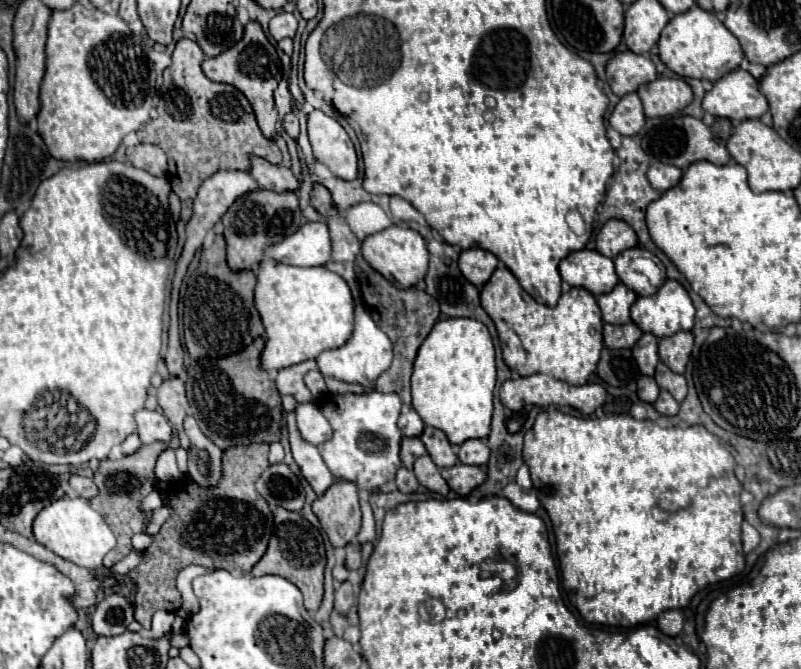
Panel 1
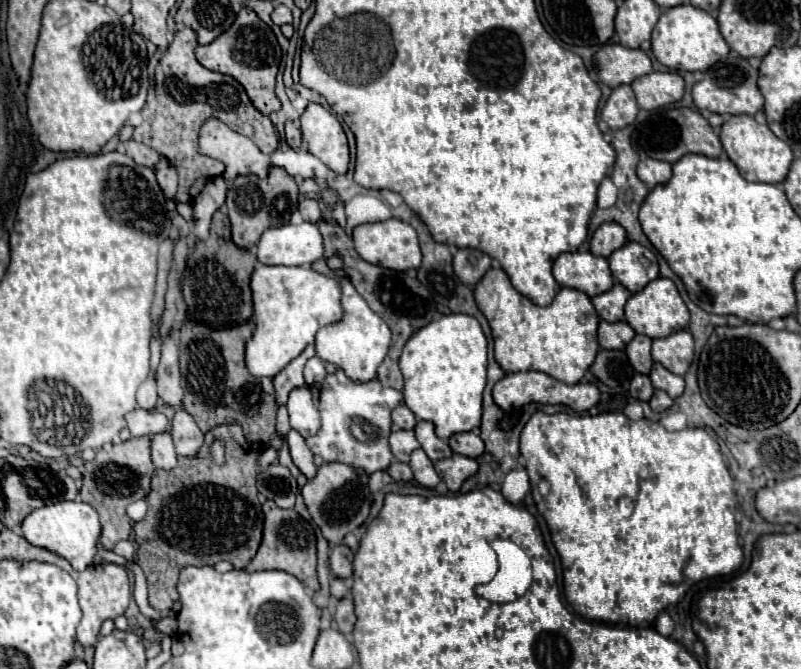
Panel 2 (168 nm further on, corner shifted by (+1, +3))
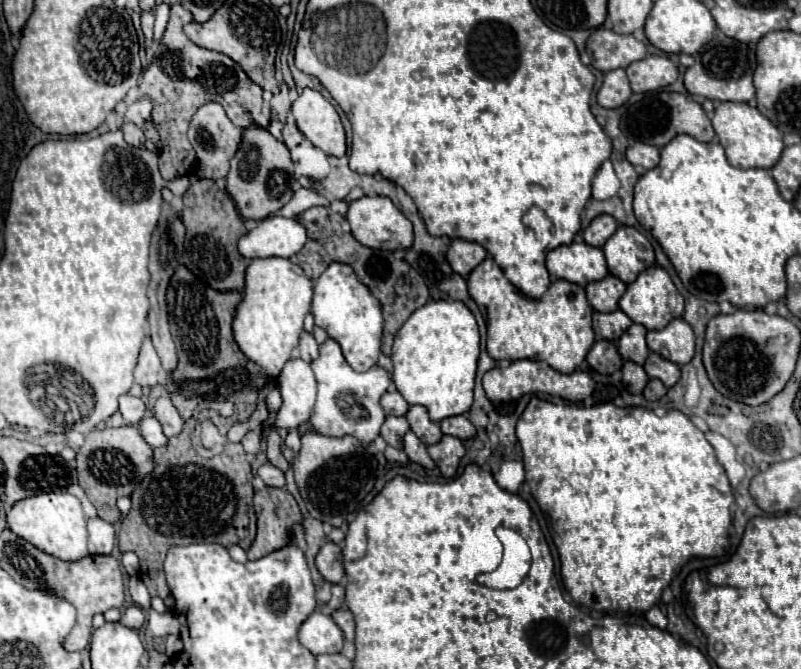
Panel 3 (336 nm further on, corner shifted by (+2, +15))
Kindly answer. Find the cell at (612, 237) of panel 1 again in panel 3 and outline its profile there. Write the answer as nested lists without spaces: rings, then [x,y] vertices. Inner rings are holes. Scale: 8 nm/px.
[[[598,215],[590,225],[588,229],[584,231],[584,241],[588,245],[594,245],[594,247],[602,247],[612,235],[614,231],[618,229],[618,221],[610,215]]]

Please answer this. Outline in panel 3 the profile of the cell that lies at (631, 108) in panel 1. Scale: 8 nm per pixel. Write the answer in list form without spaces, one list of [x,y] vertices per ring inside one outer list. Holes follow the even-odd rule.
[[[614,69],[604,75],[604,83],[596,95],[598,105],[604,109],[616,109],[622,107],[632,95],[628,77],[624,69]]]

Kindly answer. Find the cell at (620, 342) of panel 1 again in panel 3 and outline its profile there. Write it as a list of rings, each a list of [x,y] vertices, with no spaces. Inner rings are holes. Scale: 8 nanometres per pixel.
[[[620,309],[612,311],[612,313],[594,313],[594,331],[602,339],[618,341],[618,337],[622,337],[622,333],[630,325],[632,325],[630,317],[626,313],[622,313]]]

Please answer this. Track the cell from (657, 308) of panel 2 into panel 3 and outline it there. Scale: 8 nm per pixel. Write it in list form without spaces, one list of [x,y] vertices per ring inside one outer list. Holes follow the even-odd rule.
[[[650,267],[638,275],[634,283],[628,285],[626,293],[620,299],[620,309],[634,321],[644,325],[646,329],[664,329],[672,319],[682,317],[684,313],[684,297],[678,293],[670,275],[664,269]]]

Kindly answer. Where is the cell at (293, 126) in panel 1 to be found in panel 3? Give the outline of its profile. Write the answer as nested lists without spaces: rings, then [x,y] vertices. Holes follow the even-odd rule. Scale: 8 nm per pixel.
[[[288,123],[288,125],[284,125],[284,131],[282,131],[282,135],[284,135],[284,145],[290,149],[290,147],[296,147],[302,139],[304,139],[304,135],[298,131],[298,127],[294,125],[294,123]]]

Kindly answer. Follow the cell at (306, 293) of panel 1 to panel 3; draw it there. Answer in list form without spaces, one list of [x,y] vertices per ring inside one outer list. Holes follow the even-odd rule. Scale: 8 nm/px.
[[[268,257],[252,259],[246,269],[244,299],[236,309],[234,317],[234,339],[242,353],[260,365],[270,377],[278,377],[282,365],[292,357],[298,345],[304,317],[310,313],[314,295],[314,279],[306,277],[302,267],[292,259]]]

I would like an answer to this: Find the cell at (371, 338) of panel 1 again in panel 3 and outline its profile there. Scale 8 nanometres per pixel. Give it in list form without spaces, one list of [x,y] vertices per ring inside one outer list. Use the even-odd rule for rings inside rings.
[[[330,263],[328,269],[318,277],[314,287],[312,315],[314,323],[342,347],[342,353],[354,371],[368,371],[372,365],[376,365],[384,329],[382,307],[370,293],[370,289],[366,289],[366,285],[362,285],[362,281],[354,277],[354,269],[350,269],[350,265]]]

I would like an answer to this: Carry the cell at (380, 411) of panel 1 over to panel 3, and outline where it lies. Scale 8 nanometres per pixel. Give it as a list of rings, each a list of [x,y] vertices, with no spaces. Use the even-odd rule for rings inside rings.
[[[328,339],[324,345],[320,345],[320,357],[312,361],[312,371],[318,381],[318,397],[316,397],[312,417],[310,417],[312,429],[316,433],[328,435],[328,437],[354,435],[368,449],[370,443],[380,435],[380,425],[384,421],[380,397],[388,391],[388,387],[392,383],[392,375],[388,371],[384,371],[380,365],[374,365],[366,373],[352,371],[352,367],[346,363],[338,343],[332,339]]]

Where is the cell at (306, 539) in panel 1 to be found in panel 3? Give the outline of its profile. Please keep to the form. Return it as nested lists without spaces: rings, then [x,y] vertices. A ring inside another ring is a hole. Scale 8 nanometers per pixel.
[[[264,487],[254,495],[258,535],[248,549],[248,559],[260,559],[286,547],[294,535],[294,525],[304,521],[296,499],[286,489]]]

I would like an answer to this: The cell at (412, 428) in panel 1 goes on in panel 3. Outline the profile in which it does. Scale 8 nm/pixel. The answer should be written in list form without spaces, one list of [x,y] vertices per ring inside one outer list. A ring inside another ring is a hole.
[[[388,391],[380,403],[382,403],[382,409],[386,411],[386,415],[406,415],[406,411],[410,407],[398,391]]]

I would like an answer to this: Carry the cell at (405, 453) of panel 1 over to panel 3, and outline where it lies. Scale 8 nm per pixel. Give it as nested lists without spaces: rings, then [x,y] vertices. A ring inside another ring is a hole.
[[[386,417],[384,425],[382,425],[382,431],[380,435],[384,437],[384,441],[390,445],[390,447],[396,447],[396,449],[402,449],[402,437],[410,431],[410,425],[406,421],[406,417]]]

